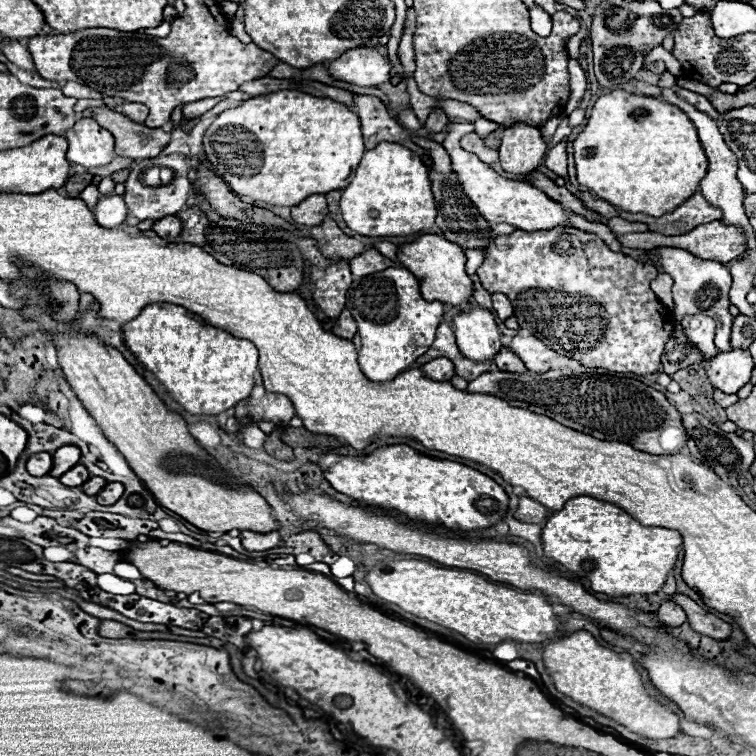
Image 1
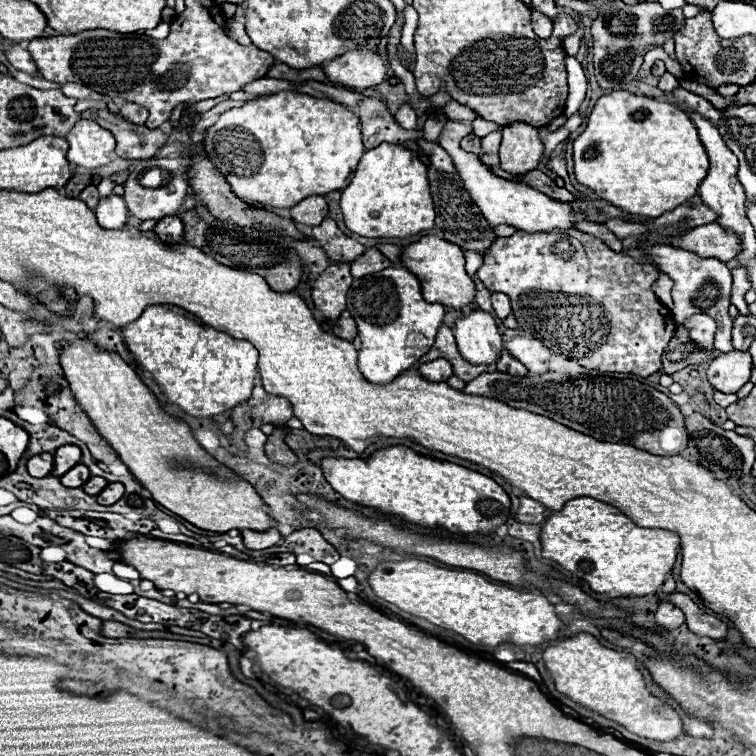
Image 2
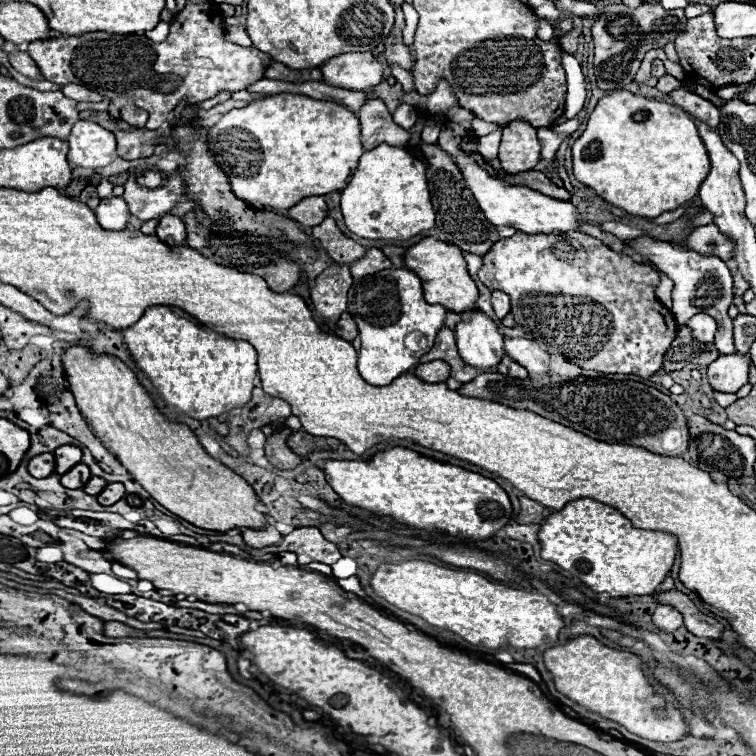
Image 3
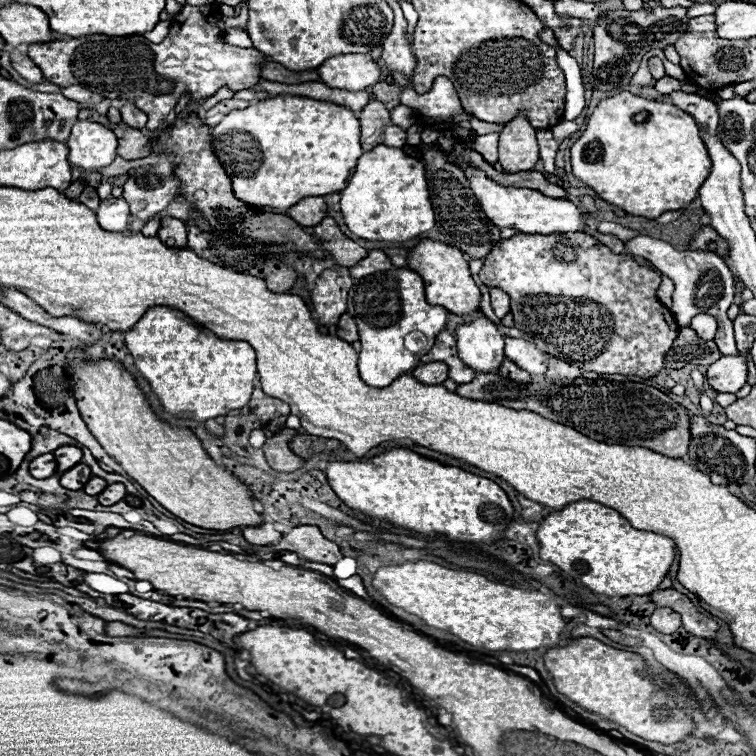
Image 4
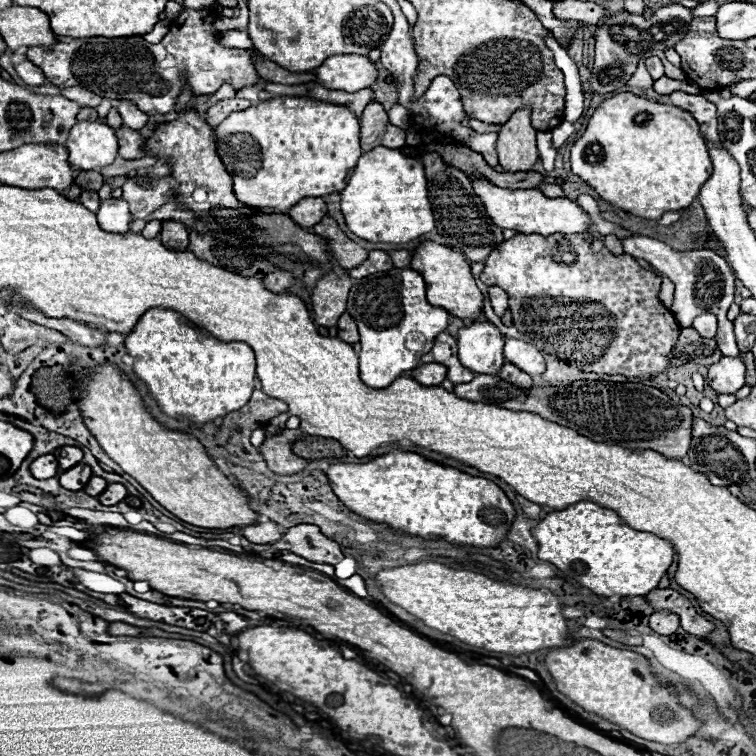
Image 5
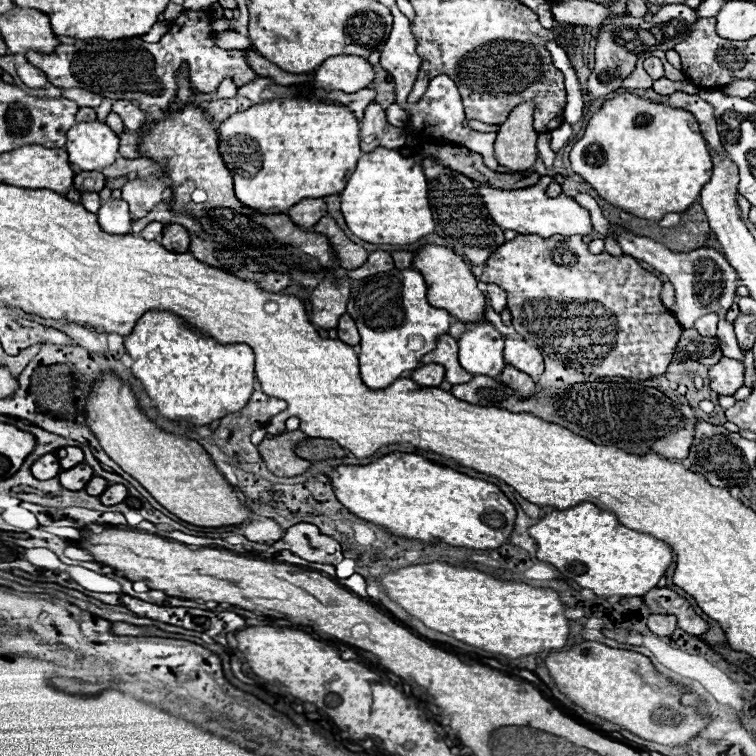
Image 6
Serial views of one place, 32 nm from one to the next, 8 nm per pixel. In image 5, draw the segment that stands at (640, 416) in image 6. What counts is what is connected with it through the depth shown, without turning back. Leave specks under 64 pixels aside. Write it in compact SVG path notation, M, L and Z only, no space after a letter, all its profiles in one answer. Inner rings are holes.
M478 374L472 382L458 384L454 388L454 394L472 402L486 402L508 410L534 412L596 442L622 444L624 448L656 450L674 460L686 456L692 440L692 410L688 406L676 404L658 388L644 386L640 382L620 382L616 376L590 374L590 378L576 380L566 388L534 384L526 392L502 380L500 376Z

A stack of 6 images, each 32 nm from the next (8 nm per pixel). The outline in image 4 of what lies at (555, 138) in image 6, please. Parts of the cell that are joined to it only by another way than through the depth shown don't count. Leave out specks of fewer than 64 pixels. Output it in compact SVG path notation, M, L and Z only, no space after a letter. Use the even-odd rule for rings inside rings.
M572 120L572 122L564 122L564 124L556 124L556 126L552 126L552 132L554 132L554 136L556 136L556 140L564 140L564 138L568 138L572 132L576 132L578 130L578 124Z

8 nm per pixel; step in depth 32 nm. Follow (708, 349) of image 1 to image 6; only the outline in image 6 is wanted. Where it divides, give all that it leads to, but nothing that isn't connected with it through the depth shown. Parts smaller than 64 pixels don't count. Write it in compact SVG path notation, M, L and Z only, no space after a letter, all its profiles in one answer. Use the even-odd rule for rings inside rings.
M706 314L694 322L694 328L704 336L716 336L716 324L718 324L718 314Z

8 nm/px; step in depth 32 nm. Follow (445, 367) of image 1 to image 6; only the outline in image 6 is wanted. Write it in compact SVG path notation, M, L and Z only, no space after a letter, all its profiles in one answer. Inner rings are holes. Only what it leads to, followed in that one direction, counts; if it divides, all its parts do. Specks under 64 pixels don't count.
M426 364L412 372L412 380L420 386L440 386L444 382L444 366Z

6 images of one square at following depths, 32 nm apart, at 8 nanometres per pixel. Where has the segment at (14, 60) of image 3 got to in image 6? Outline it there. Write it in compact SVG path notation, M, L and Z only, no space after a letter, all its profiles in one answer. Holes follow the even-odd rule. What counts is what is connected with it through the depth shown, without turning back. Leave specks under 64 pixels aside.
M24 62L24 64L16 66L16 70L18 70L18 76L24 80L24 84L28 88L42 88L42 86L48 84L46 76L36 66L32 66L30 62Z

